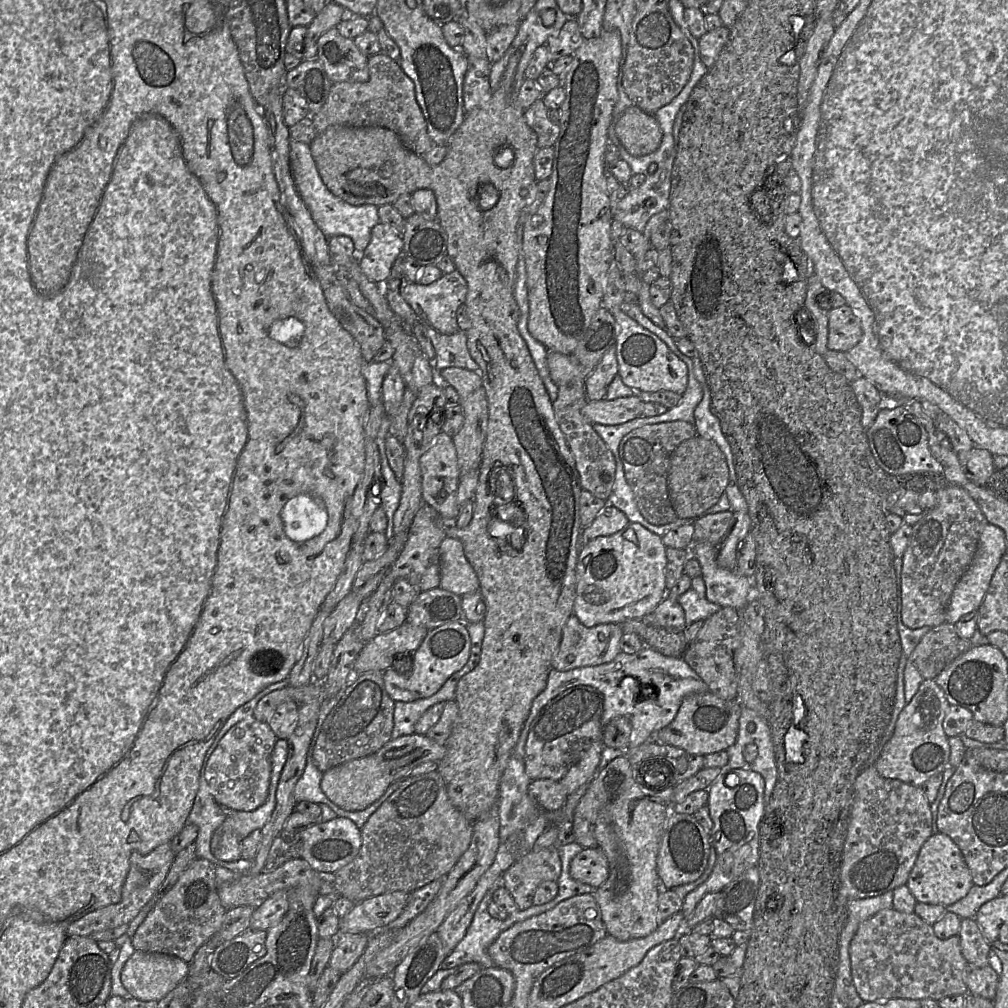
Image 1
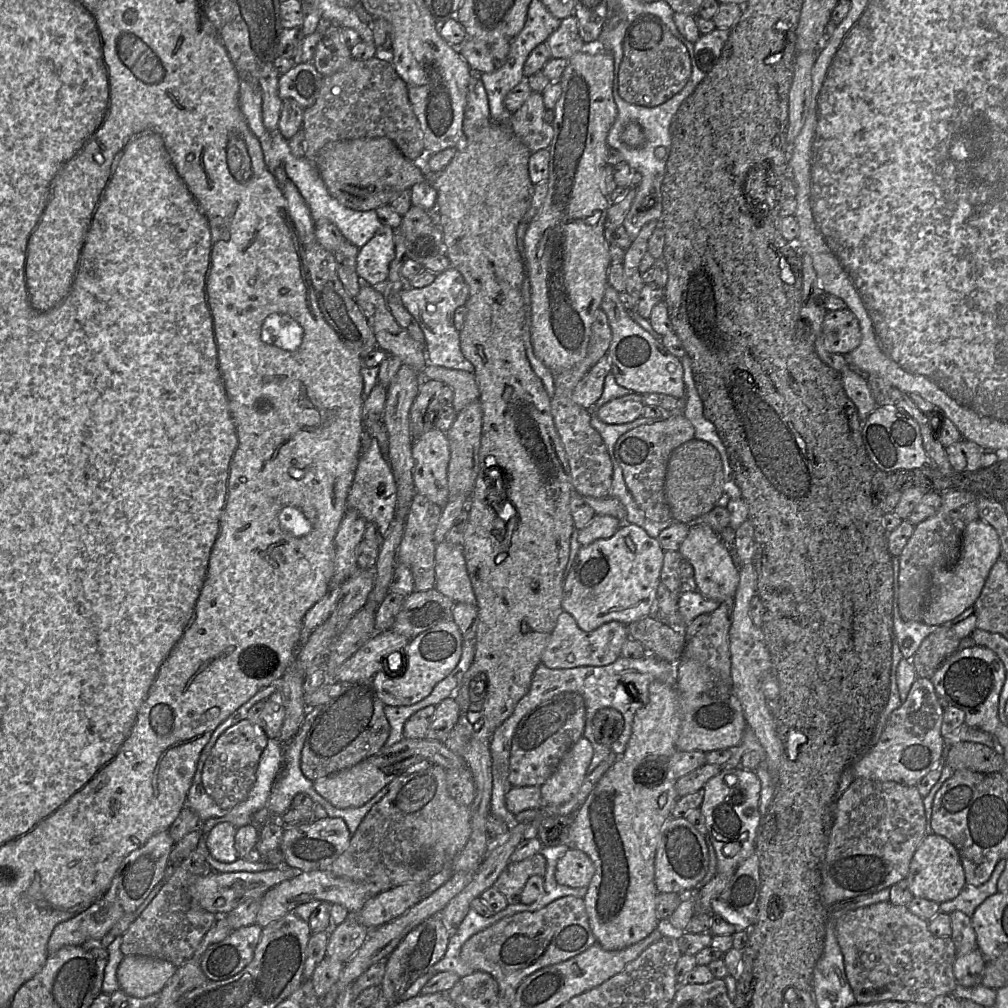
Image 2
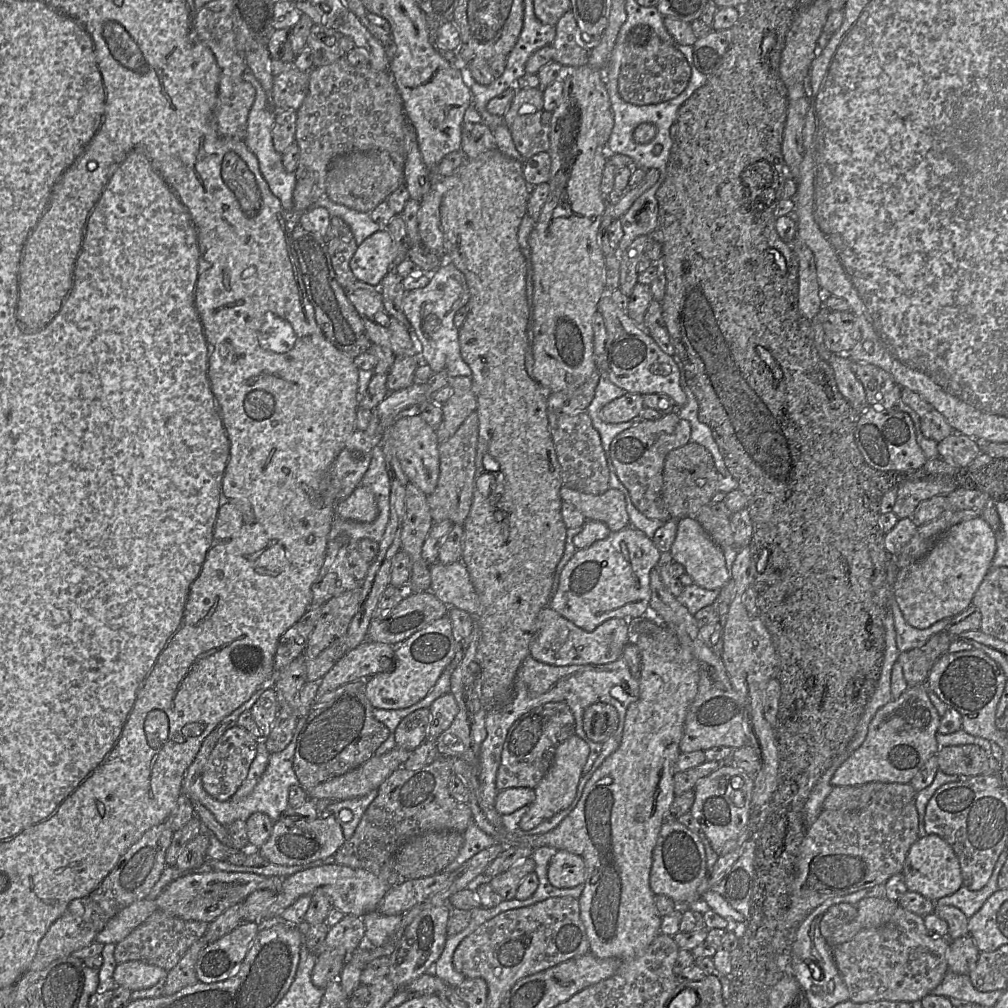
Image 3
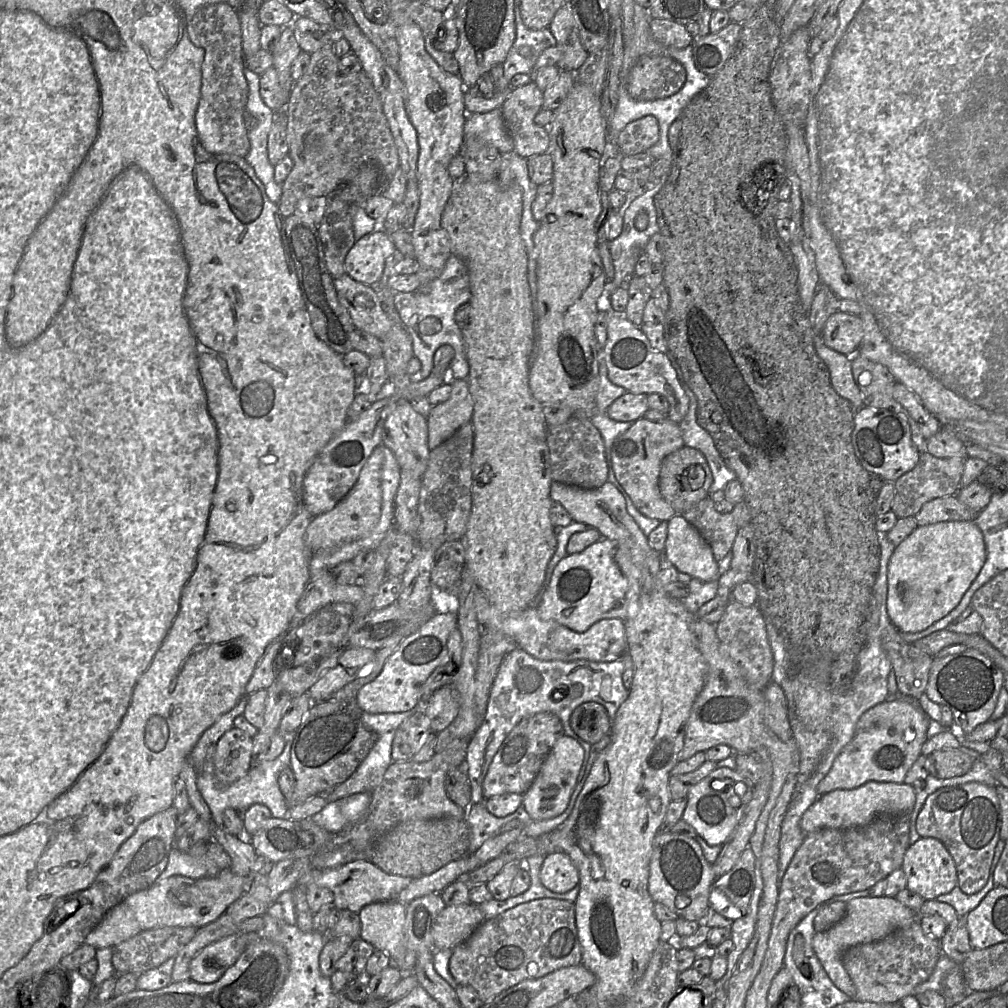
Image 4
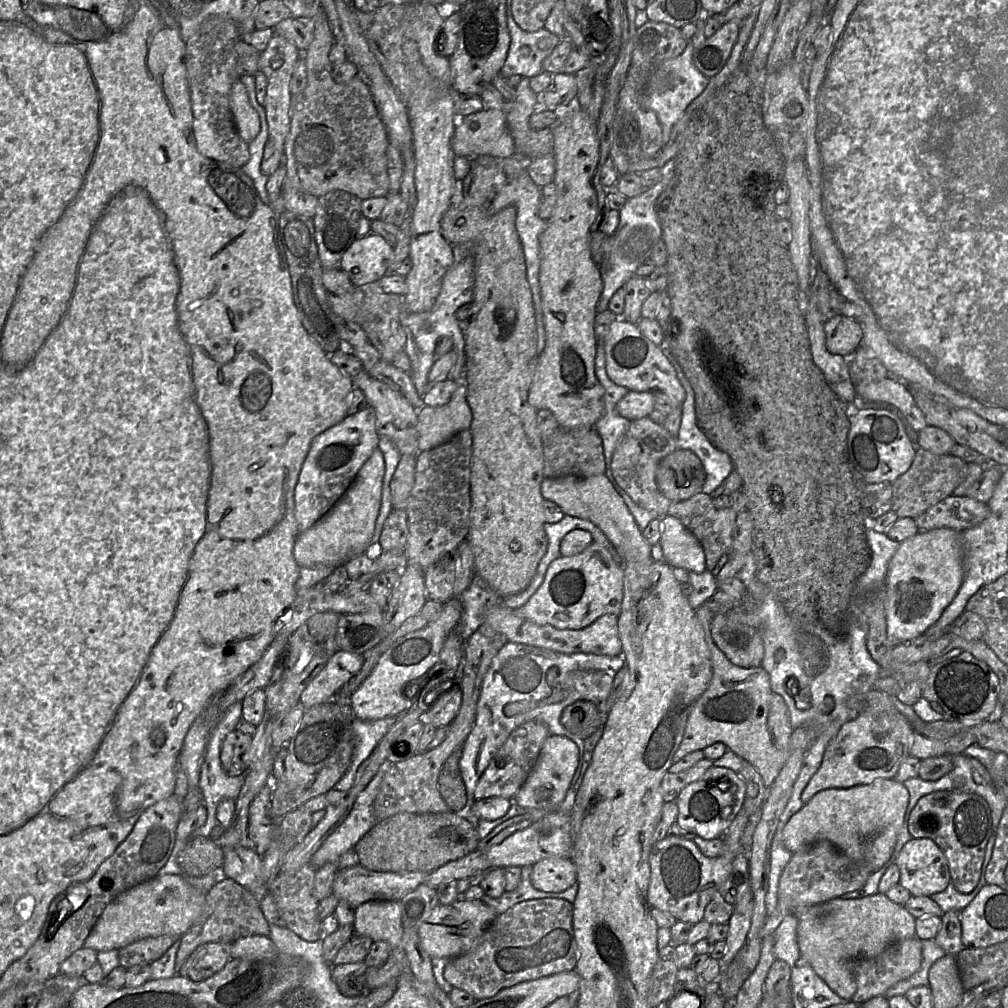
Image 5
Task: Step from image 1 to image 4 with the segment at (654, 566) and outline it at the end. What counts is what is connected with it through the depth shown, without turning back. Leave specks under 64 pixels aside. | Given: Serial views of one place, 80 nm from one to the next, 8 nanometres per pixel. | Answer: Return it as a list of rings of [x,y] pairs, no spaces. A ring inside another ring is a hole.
[[[601,538],[580,553],[561,559],[536,610],[542,620],[556,621],[576,632],[585,632],[601,619],[627,620],[638,610],[642,571],[627,545]]]

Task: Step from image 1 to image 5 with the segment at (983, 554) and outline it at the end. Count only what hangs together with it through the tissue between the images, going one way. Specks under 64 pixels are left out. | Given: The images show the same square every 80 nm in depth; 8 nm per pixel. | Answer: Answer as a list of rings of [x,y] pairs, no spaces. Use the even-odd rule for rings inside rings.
[[[951,528],[919,531],[899,544],[887,567],[887,639],[896,646],[924,635],[955,598],[964,577],[961,532]]]

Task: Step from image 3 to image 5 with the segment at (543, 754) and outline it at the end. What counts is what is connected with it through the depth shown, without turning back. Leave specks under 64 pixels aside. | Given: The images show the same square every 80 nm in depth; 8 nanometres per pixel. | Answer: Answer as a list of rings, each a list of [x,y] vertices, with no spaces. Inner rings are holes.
[[[529,721],[514,729],[480,777],[473,800],[491,797],[513,798],[533,769],[542,745],[550,735],[547,726],[538,721]]]

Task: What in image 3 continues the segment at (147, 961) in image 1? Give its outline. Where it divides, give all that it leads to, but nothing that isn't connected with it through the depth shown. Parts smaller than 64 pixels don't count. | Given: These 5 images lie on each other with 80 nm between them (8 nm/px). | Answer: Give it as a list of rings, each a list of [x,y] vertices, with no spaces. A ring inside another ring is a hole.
[[[133,960],[117,965],[114,980],[117,985],[133,992],[154,986],[167,977],[167,973],[168,971],[161,967]]]

